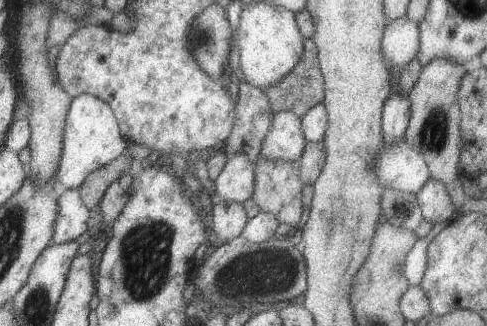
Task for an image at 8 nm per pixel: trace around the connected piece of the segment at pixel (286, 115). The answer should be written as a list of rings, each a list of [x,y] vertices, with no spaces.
[[[294,111],[275,114],[272,127],[262,142],[260,156],[264,159],[296,161],[301,158],[307,141],[302,131],[302,118]]]

